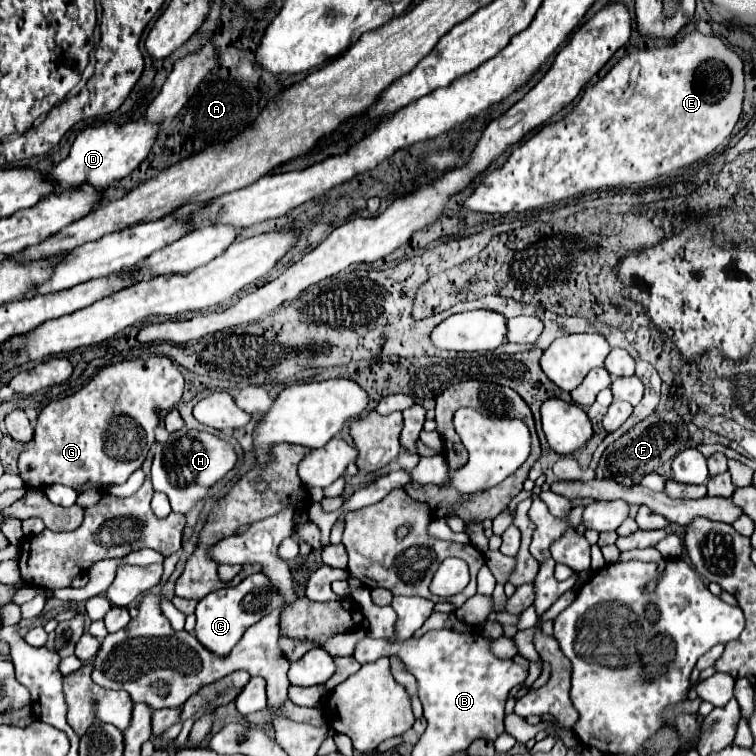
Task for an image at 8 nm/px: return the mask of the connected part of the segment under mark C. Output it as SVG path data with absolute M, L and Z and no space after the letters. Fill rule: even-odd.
M255 573L245 577L239 585L235 587L225 587L217 589L209 595L205 595L197 603L197 627L195 627L195 637L213 653L217 655L227 655L235 643L243 637L243 633L255 625L263 615L271 613L271 609L285 605L283 595L271 585L269 577L265 573Z

